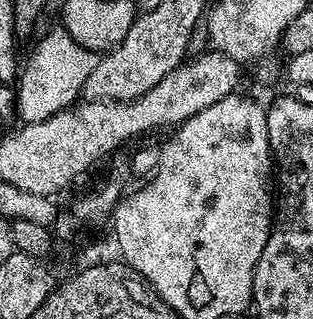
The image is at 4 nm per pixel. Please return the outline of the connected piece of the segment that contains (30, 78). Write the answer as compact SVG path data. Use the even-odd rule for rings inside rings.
M55 27L51 33L44 34L39 39L38 46L31 51L26 66L23 69L21 66L20 76L16 81L16 117L19 117L19 122L28 125L40 123L44 119L56 115L61 109L71 108L79 100L82 87L88 79L88 75L92 73L92 67L96 67L97 62L98 57L95 50L85 49L80 43L76 43L76 39L72 39L72 35L68 35L65 29Z

